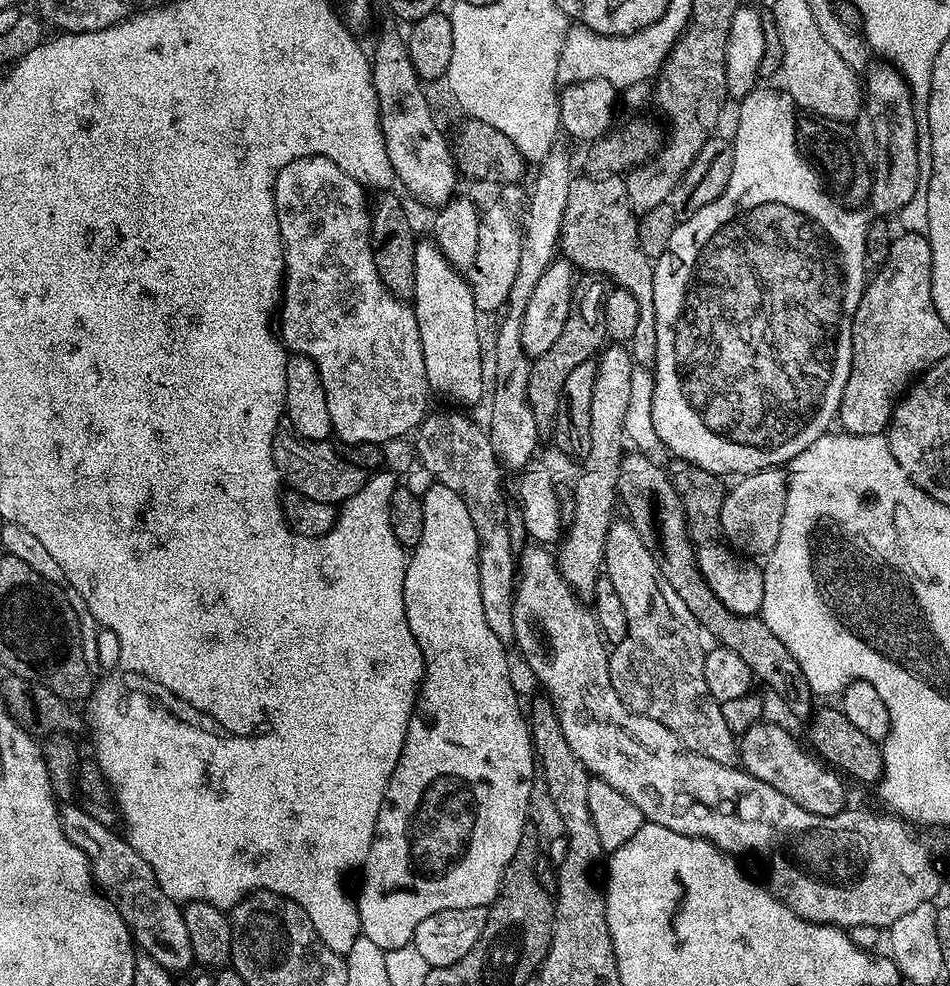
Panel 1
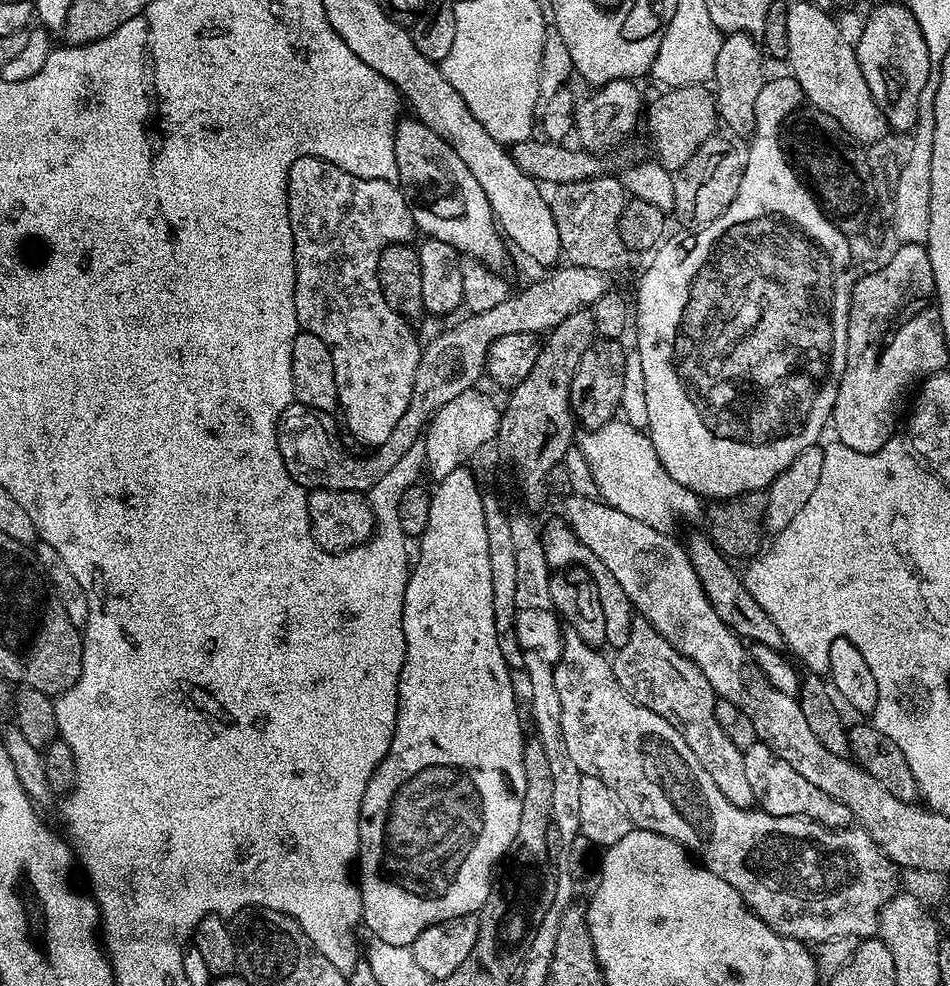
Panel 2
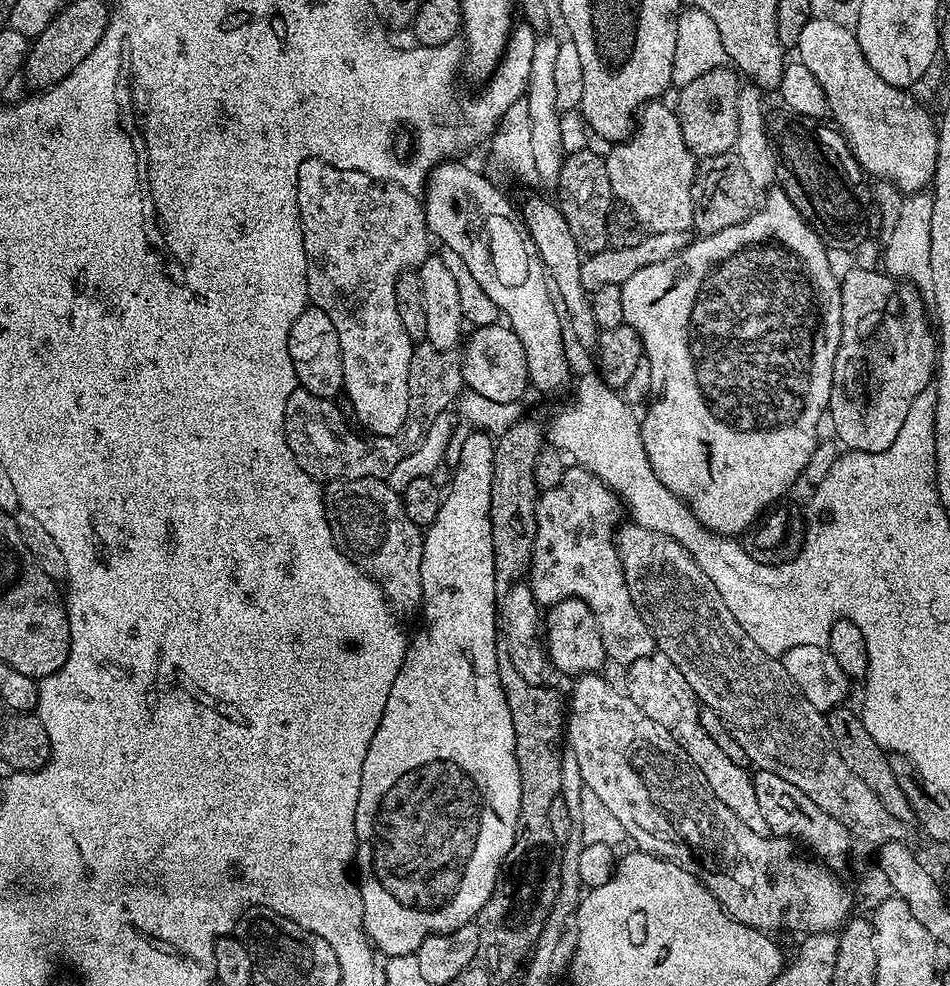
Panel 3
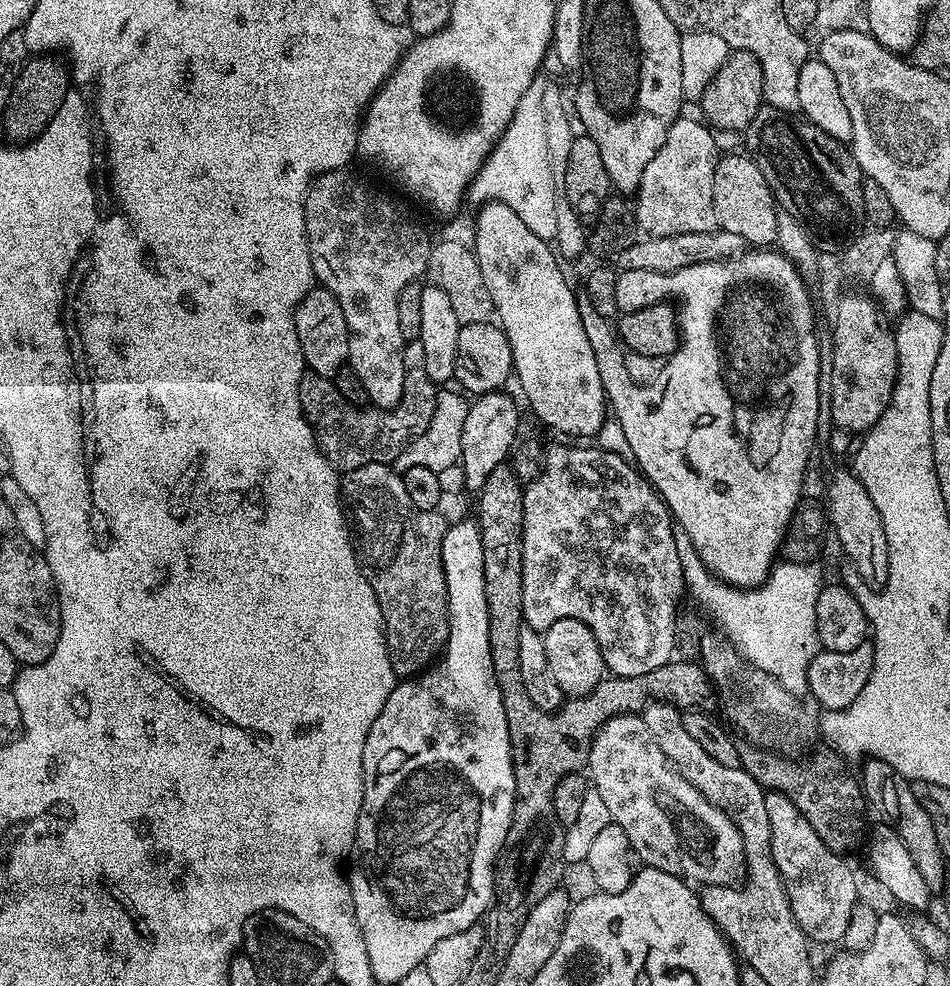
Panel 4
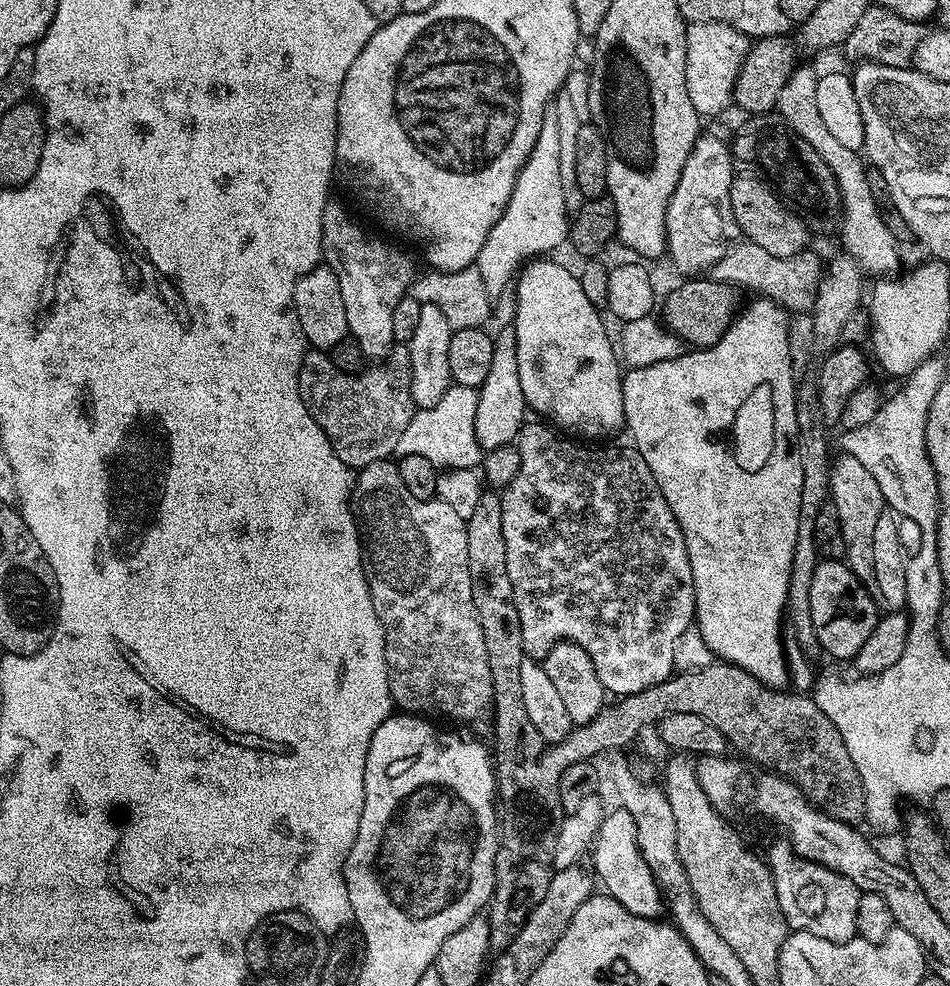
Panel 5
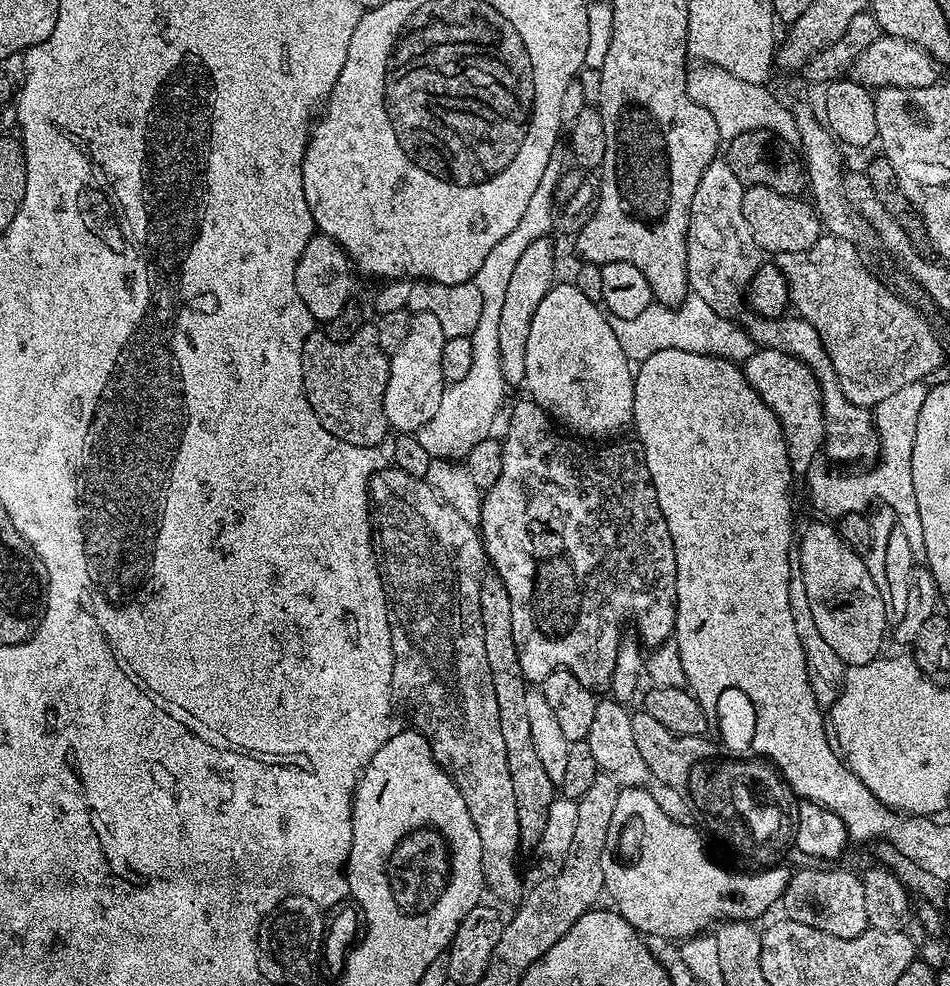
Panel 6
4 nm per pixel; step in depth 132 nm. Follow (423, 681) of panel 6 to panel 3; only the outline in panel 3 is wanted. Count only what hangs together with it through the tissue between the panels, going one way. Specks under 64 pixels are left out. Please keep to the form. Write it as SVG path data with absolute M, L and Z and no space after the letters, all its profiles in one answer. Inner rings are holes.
M358 478L357 480L330 480L324 488L324 509L326 522L330 526L332 542L342 546L348 557L360 567L382 590L388 599L388 606L393 613L412 612L422 604L422 550L424 549L424 532L406 515L400 501L400 493L388 485L387 479Z

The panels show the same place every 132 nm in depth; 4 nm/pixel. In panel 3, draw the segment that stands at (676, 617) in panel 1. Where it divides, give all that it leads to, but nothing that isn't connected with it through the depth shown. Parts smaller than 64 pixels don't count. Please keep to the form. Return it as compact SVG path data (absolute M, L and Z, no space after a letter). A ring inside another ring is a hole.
M657 650L646 658L638 658L638 662L627 665L625 672L628 673L624 676L622 688L634 702L634 706L638 706L638 710L642 710L646 718L654 718L654 722L658 722L658 726L662 726L662 730L669 732L674 742L678 742L678 746L686 750L690 762L698 766L718 800L730 806L730 810L734 810L734 814L738 814L738 818L742 818L742 822L746 822L750 830L763 836L769 835L766 818L762 818L762 809L754 795L752 772L738 766L731 758L726 758L722 746L718 746L718 742L714 742L714 738L706 734L700 721L702 705L696 699L694 690L690 690L690 682L682 678L682 670L678 670L678 666L674 666L674 662L670 662L664 652Z

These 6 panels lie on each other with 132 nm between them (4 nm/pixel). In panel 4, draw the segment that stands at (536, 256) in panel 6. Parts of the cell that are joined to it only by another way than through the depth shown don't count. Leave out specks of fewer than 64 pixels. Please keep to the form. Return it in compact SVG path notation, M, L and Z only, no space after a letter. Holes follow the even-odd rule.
M504 390L488 392L471 401L466 423L462 426L462 450L458 461L466 474L465 489L480 489L486 482L490 470L494 470L509 459L512 445L518 439L516 431L520 428L520 412L506 393Z

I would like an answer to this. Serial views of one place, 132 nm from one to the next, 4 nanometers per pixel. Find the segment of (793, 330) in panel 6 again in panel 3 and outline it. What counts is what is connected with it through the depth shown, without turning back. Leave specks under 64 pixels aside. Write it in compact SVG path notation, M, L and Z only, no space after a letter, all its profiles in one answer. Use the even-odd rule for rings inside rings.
M659 99L644 105L631 137L609 147L612 149L604 156L606 174L610 174L613 197L634 210L634 218L648 232L688 232L694 218L692 183L698 157L686 146L686 138L682 138L675 107L664 103Z

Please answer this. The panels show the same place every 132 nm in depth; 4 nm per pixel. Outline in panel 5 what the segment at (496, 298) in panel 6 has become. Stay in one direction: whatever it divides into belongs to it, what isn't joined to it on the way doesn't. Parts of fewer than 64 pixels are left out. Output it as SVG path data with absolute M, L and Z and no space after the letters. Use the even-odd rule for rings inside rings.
M548 114L545 115L542 128L538 130L538 140L534 142L534 150L530 150L530 158L520 167L520 173L514 182L514 190L510 194L510 202L505 206L502 218L498 218L490 234L486 234L486 242L482 242L482 250L474 265L482 274L482 282L486 282L486 290L493 298L499 297L499 292L507 284L509 287L513 283L517 272L529 258L547 257L555 248L569 243L570 211L568 212L568 200L564 197L566 182L562 178L562 166L558 162L558 153L558 122L555 115ZM453 386L442 394L434 406L413 411L410 426L398 437L397 457L419 454L437 469L476 468L482 460L482 449L474 434L474 414L478 414L478 391Z

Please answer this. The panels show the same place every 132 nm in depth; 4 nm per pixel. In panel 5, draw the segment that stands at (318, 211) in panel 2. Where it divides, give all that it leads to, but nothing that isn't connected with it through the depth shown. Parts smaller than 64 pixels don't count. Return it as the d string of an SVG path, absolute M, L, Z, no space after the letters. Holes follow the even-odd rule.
M330 202L324 208L322 226L322 260L338 278L338 287L342 290L342 302L346 306L346 322L351 339L368 356L384 358L394 347L394 306L403 296L409 295L414 279L412 260L400 248L371 236L342 205Z

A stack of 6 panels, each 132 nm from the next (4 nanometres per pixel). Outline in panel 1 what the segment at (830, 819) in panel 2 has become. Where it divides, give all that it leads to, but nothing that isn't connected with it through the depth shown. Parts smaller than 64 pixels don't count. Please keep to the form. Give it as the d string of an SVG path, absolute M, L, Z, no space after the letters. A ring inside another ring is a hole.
M768 723L750 726L739 737L738 760L743 771L766 782L766 786L774 786L774 790L786 794L786 798L798 802L810 814L833 816L845 811L844 784L835 776L837 773L807 747L804 749L782 725Z

